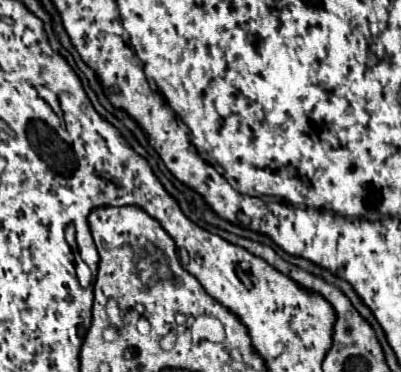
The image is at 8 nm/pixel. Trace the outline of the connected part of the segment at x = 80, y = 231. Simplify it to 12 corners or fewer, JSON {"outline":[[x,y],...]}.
{"outline":[[76,225],[80,257],[93,273],[99,254],[88,225]]}

